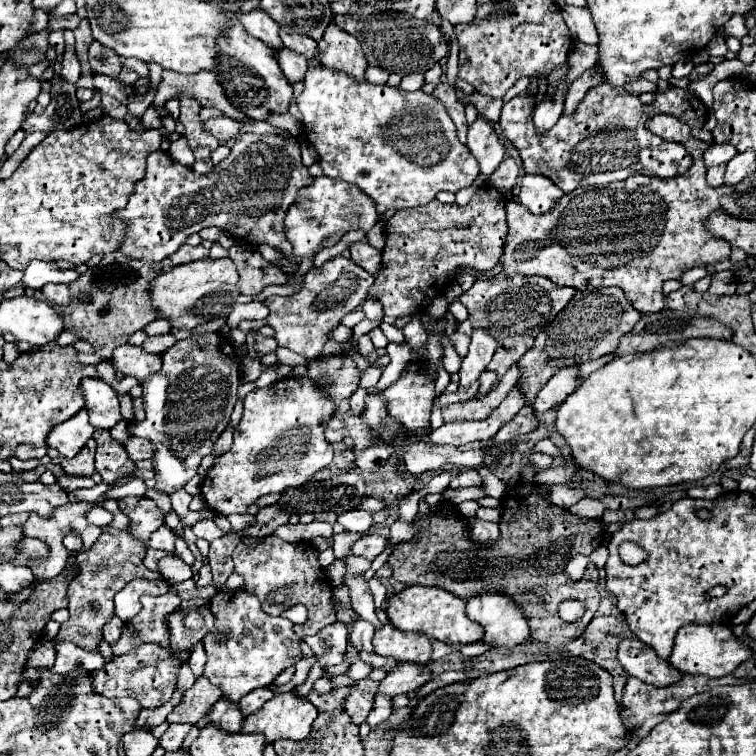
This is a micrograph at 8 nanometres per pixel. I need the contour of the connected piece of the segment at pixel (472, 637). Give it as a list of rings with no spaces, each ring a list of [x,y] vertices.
[[[409,586],[403,592],[395,594],[387,602],[387,616],[391,624],[405,632],[421,632],[429,634],[431,640],[439,640],[445,644],[473,644],[479,642],[485,634],[477,622],[471,622],[465,614],[465,602],[451,592],[429,586]]]

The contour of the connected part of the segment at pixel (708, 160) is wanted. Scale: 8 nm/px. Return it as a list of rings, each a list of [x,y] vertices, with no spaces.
[[[713,144],[707,152],[705,152],[705,164],[707,166],[717,166],[717,164],[727,164],[733,156],[737,154],[737,150],[729,144]]]

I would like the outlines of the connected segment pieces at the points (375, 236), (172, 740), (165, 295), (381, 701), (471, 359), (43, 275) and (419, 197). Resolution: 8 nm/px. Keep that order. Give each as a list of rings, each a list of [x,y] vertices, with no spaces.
[[[373,226],[369,232],[367,232],[367,242],[371,244],[371,246],[375,246],[377,250],[383,250],[383,246],[385,246],[385,230],[383,230],[383,226]]]
[[[169,724],[167,732],[161,736],[159,744],[167,750],[167,752],[175,752],[179,750],[179,746],[183,744],[185,736],[189,734],[191,730],[191,724]]]
[[[231,258],[181,264],[165,274],[159,274],[153,280],[151,302],[163,318],[169,318],[173,322],[173,328],[193,330],[197,324],[205,324],[213,318],[225,318],[231,312],[235,298],[239,296],[237,280],[239,272]]]
[[[377,694],[375,696],[375,706],[367,718],[369,726],[377,726],[381,722],[385,722],[389,718],[389,714],[393,712],[393,698],[385,698],[385,694]]]
[[[473,330],[469,352],[463,358],[463,364],[459,370],[459,376],[461,376],[459,386],[469,386],[475,380],[479,380],[481,372],[491,362],[495,350],[497,350],[497,340],[493,340],[491,334],[485,334],[485,330]]]
[[[33,260],[25,268],[23,284],[29,286],[29,288],[33,288],[33,290],[39,290],[39,288],[43,288],[49,282],[53,282],[53,284],[71,284],[77,278],[79,278],[79,274],[75,270],[63,270],[55,262]]]
[[[309,66],[303,82],[305,90],[295,102],[303,114],[306,138],[319,154],[323,174],[357,184],[367,196],[371,196],[379,214],[389,208],[413,208],[431,202],[441,190],[459,192],[461,188],[471,186],[479,176],[477,160],[469,154],[469,148],[459,142],[453,120],[433,94],[425,94],[423,90],[407,92],[387,84],[377,86],[367,80],[353,82],[345,72],[329,70],[325,66]]]

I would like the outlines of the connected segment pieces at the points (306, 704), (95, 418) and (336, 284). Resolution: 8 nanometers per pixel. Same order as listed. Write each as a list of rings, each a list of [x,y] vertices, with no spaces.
[[[297,692],[277,694],[265,706],[249,714],[243,722],[241,732],[259,732],[267,738],[267,744],[277,738],[303,740],[311,732],[311,724],[317,718],[317,708],[307,700],[297,696]]]
[[[85,378],[81,382],[81,390],[87,402],[85,408],[89,414],[89,424],[95,428],[111,430],[121,420],[119,400],[115,396],[115,390],[107,382],[95,378]]]
[[[343,256],[331,258],[321,268],[313,268],[305,276],[301,292],[289,296],[289,298],[273,296],[273,298],[265,300],[265,304],[269,308],[267,324],[275,328],[277,344],[285,346],[297,354],[303,354],[309,360],[317,358],[323,350],[323,344],[329,340],[327,332],[333,330],[335,326],[339,326],[341,318],[347,312],[353,312],[355,308],[359,308],[363,304],[373,282],[375,282],[375,278],[369,272],[365,272],[363,268],[359,268],[357,264],[353,264],[351,260],[347,260]]]

